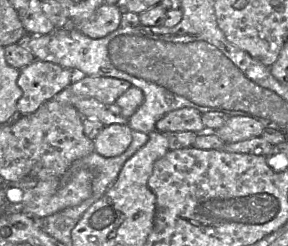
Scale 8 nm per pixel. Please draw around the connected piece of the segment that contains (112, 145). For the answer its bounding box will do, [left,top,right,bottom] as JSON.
[93,124,133,157]

